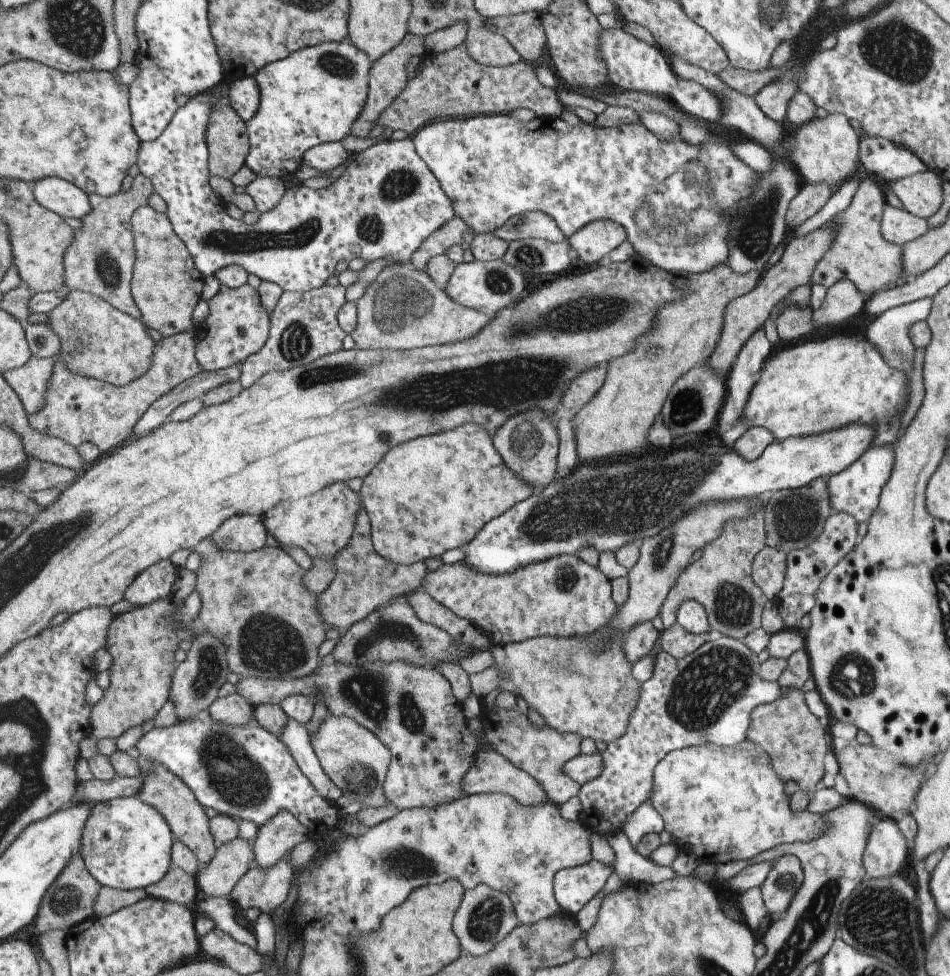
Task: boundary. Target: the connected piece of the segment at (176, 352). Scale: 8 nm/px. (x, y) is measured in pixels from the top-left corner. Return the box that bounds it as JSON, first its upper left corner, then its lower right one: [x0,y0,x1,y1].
[26,330,200,456]

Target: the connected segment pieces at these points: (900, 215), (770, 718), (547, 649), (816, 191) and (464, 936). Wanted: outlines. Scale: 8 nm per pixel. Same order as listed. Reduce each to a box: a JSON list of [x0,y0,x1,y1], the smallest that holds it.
[[880,205,926,246],[745,689,830,794],[468,497,764,743],[784,183,834,232],[452,884,517,956]]

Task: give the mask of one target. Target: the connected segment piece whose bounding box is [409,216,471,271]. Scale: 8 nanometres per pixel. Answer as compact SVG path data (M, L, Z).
M454 216L423 240L411 253L409 262L418 271L424 271L427 261L432 256L442 255L453 245L460 245L463 234L466 234L468 230L471 231L466 222Z

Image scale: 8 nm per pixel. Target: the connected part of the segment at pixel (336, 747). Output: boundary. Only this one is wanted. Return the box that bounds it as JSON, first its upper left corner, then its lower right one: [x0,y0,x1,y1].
[310,713,390,808]

